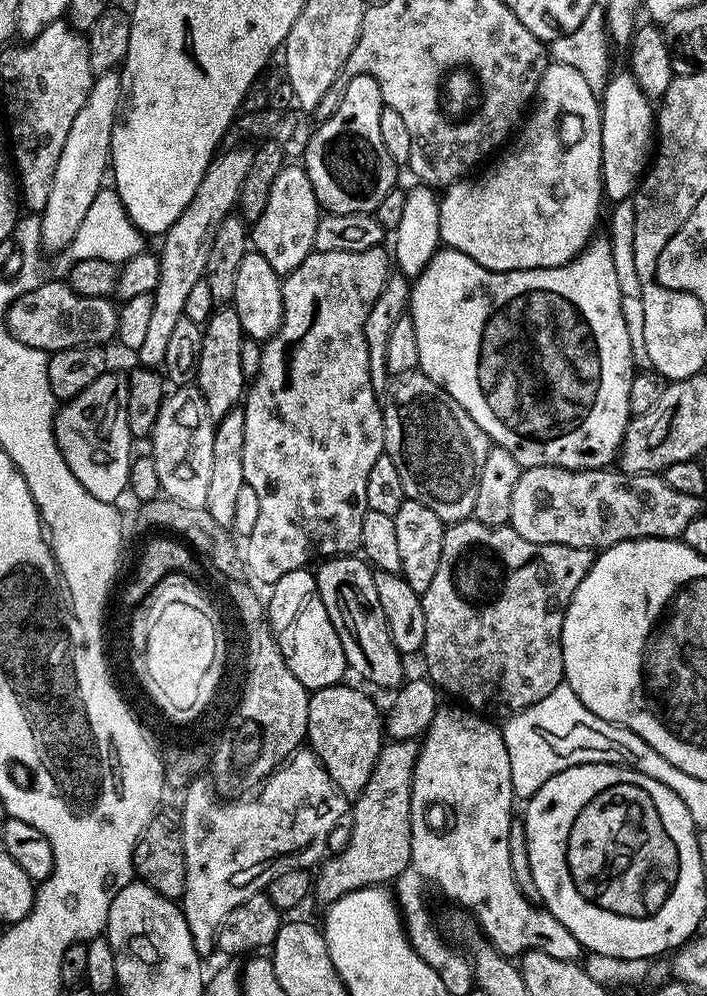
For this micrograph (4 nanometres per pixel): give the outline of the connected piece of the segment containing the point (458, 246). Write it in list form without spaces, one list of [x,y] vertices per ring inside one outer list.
[[[555,62],[549,63],[548,69],[545,70],[538,82],[534,107],[531,109],[527,120],[523,125],[523,128],[525,127],[524,137],[521,140],[513,139],[511,141],[511,144],[513,143],[512,149],[493,168],[486,169],[481,176],[473,175],[471,178],[457,180],[456,183],[448,185],[446,191],[439,197],[441,241],[447,247],[474,258],[474,262],[478,262],[478,266],[486,266],[495,272],[513,272],[514,270],[530,270],[531,268],[557,268],[563,264],[568,264],[573,258],[580,255],[584,247],[593,239],[594,233],[592,231],[595,230],[596,223],[600,220],[600,200],[602,201],[602,181],[600,179],[602,122],[600,121],[600,100],[596,97],[594,91],[590,90],[589,83],[572,66]]]

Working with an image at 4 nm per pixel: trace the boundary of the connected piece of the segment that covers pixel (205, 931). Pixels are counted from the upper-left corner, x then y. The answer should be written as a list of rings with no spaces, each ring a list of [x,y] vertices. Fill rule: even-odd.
[[[301,750],[289,756],[263,781],[253,800],[221,798],[215,787],[205,780],[197,778],[183,789],[184,809],[178,812],[186,854],[186,890],[182,897],[182,911],[192,935],[194,950],[201,958],[208,958],[214,952],[218,930],[234,906],[242,906],[246,898],[261,895],[268,883],[278,878],[278,874],[291,868],[311,869],[325,859],[329,851],[328,839],[350,808],[349,797],[343,796],[338,786],[334,786],[330,774],[326,774],[320,759],[310,750]]]

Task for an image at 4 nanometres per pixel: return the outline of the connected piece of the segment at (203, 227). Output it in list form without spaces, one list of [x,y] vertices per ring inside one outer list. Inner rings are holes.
[[[232,148],[225,154],[224,160],[221,158],[213,159],[208,165],[206,174],[200,180],[200,185],[196,193],[190,198],[190,206],[186,206],[186,210],[182,210],[182,214],[178,218],[178,222],[174,222],[174,226],[170,226],[170,230],[164,233],[162,243],[164,245],[158,248],[160,257],[160,273],[158,274],[158,286],[152,292],[154,298],[154,310],[150,317],[147,333],[142,341],[142,346],[138,346],[135,352],[135,359],[138,360],[145,368],[159,369],[163,365],[166,358],[166,346],[170,343],[170,337],[174,330],[174,325],[178,323],[184,316],[186,310],[186,297],[190,295],[192,287],[199,280],[204,279],[204,271],[206,270],[206,258],[210,258],[210,246],[214,246],[214,234],[218,234],[218,226],[227,216],[233,215],[234,209],[237,207],[240,191],[246,182],[246,174],[250,174],[250,166],[256,157],[255,151],[248,148]]]

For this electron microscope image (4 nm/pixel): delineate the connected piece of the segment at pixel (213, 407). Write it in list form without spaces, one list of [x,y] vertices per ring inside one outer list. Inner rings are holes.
[[[231,306],[217,307],[202,326],[202,331],[204,337],[194,384],[206,398],[206,410],[210,410],[213,421],[218,421],[241,403],[246,392],[246,381],[242,374],[242,342],[245,334],[242,322],[238,322],[238,314]]]

